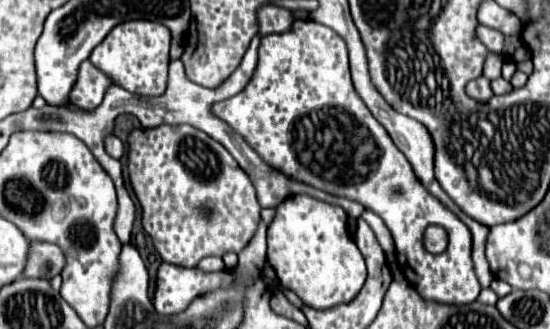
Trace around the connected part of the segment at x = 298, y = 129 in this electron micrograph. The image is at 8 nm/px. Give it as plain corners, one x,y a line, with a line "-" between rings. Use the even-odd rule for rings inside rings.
298,19
286,33
264,35
252,83
248,83
238,95
216,103
214,111
284,175
330,195
348,197
380,215
394,237
400,269
424,299
444,305
468,305
476,301
481,286
472,267
472,236
468,227
424,189
410,161
394,147
386,129
364,105
350,77
346,45
326,25
318,25
312,19
-
428,225
442,225
448,231
448,249
440,255
428,255
422,245
422,235

